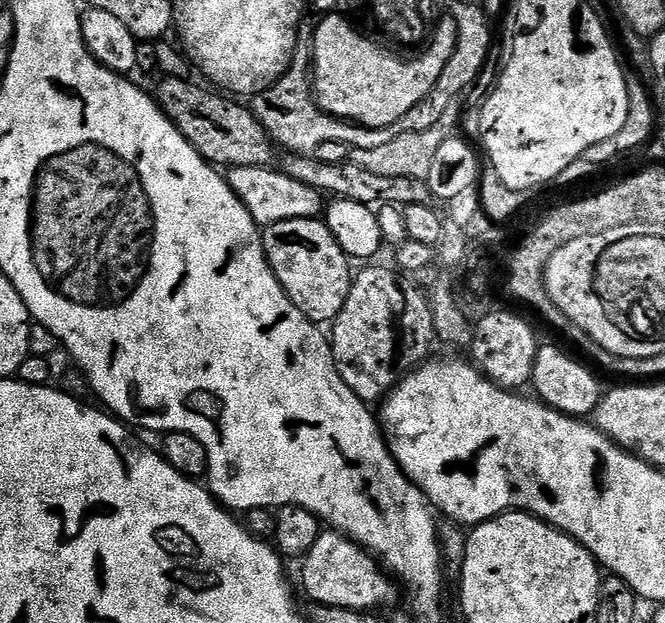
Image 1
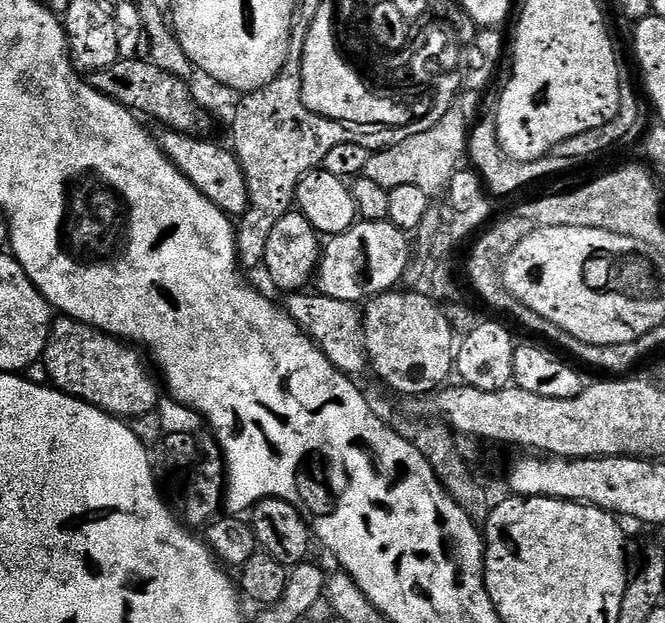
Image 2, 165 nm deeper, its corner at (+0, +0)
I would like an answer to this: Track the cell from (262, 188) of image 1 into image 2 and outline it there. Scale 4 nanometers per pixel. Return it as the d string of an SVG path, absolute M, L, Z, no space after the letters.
M171 130L163 134L165 136L160 136L158 140L161 150L170 158L170 162L174 162L174 166L182 175L190 178L190 182L194 182L198 191L206 194L210 202L214 202L214 206L221 208L229 218L239 218L248 211L250 197L246 190L246 178L242 166L236 161L235 152L227 147L219 148L218 145L211 144L208 140L200 140L204 138L196 134Z

